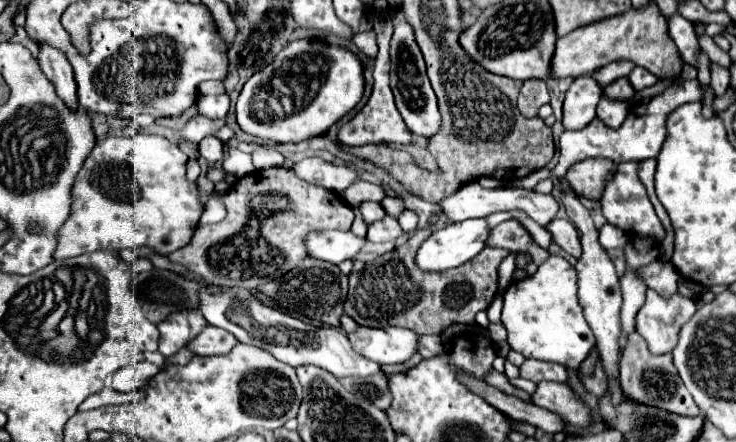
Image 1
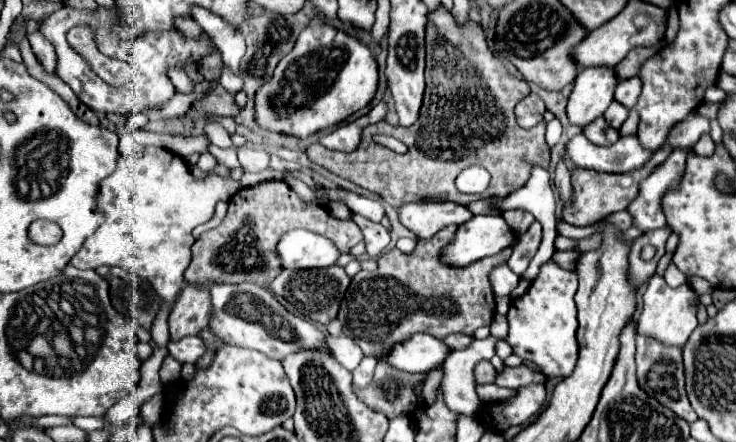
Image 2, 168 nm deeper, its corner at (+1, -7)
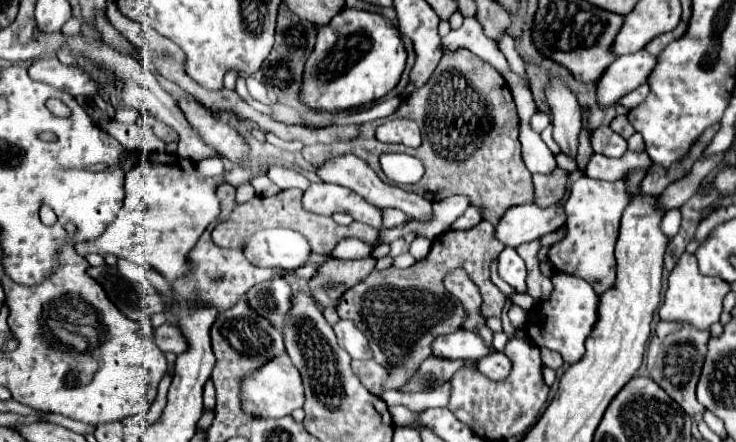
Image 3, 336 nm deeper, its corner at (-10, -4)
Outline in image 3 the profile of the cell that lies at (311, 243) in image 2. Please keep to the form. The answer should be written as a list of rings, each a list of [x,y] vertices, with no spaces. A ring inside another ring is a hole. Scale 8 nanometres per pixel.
[[[259,230],[251,236],[243,254],[255,266],[279,266],[279,268],[301,268],[313,254],[311,244],[305,236],[295,230]]]

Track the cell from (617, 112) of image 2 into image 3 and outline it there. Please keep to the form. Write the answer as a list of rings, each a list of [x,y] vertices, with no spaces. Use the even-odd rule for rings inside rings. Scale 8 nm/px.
[[[619,114],[619,116],[615,116],[613,120],[611,120],[611,124],[609,124],[615,132],[619,132],[623,138],[629,138],[635,130],[631,128],[631,124],[629,124],[629,120],[627,120],[627,114]]]

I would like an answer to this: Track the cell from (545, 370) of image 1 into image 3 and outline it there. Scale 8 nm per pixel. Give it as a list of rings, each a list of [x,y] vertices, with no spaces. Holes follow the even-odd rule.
[[[495,352],[479,360],[479,370],[491,380],[505,380],[511,372],[511,360],[505,354]]]

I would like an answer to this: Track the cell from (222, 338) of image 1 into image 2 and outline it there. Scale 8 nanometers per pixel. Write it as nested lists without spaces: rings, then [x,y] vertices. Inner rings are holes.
[[[184,337],[180,341],[168,341],[166,345],[168,355],[174,357],[178,363],[196,363],[204,353],[206,345],[200,337]]]

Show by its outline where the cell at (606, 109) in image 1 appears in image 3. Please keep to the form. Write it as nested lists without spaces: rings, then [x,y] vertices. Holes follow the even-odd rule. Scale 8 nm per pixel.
[[[599,126],[591,136],[591,146],[593,146],[593,152],[597,154],[619,158],[627,150],[627,140],[617,132],[613,132],[609,126]]]

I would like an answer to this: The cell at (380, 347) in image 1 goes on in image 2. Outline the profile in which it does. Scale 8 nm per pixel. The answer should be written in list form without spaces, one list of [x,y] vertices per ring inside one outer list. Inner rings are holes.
[[[416,333],[398,343],[384,361],[406,373],[426,373],[432,371],[432,367],[440,367],[450,353],[452,349],[444,341],[426,333]]]

